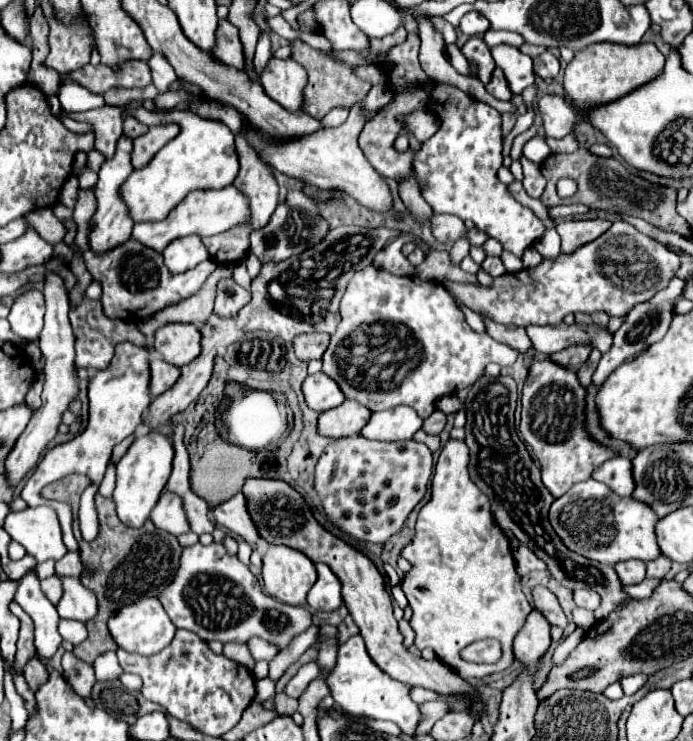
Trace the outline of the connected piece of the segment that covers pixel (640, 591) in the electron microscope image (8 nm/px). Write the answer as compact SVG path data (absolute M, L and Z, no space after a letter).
M644 580L640 584L634 584L634 586L624 586L624 592L630 596L630 598L648 598L652 594L652 590L658 586L660 580Z

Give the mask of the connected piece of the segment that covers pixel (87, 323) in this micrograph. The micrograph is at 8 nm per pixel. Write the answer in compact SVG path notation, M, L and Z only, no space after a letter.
M84 298L78 308L70 310L70 322L76 334L76 368L94 368L104 370L110 366L110 360L114 358L114 348L120 342L132 342L134 346L150 348L146 336L132 324L122 320L110 320L102 314L100 300L88 300Z

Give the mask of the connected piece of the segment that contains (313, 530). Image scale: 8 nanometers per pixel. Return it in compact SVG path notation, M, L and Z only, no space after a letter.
M248 478L242 486L242 494L246 496L246 506L250 510L250 518L260 534L262 540L268 544L284 544L294 550L304 552L312 562L324 562L330 566L330 570L340 578L342 582L342 598L344 604L354 618L356 626L360 628L360 634L366 642L370 658L382 666L390 678L406 682L410 686L420 686L438 692L440 696L466 696L470 700L470 716L472 720L480 720L486 714L486 700L478 694L476 688L472 688L466 680L462 680L454 670L450 670L440 660L424 660L422 656L412 654L410 650L404 650L402 646L402 634L398 632L398 622L392 616L392 598L388 596L384 588L384 578L374 566L374 562L350 546L348 542L340 540L332 532L328 532L312 514L310 506L304 502L302 494L296 492L290 484L284 480L272 480L272 478Z

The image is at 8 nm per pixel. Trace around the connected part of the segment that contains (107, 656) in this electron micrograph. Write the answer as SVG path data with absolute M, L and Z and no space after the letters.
M108 650L108 652L100 654L100 656L94 660L94 670L96 670L96 678L102 680L102 682L118 680L118 676L122 674L122 668L120 668L120 664L118 664L116 652L114 652L114 650Z

